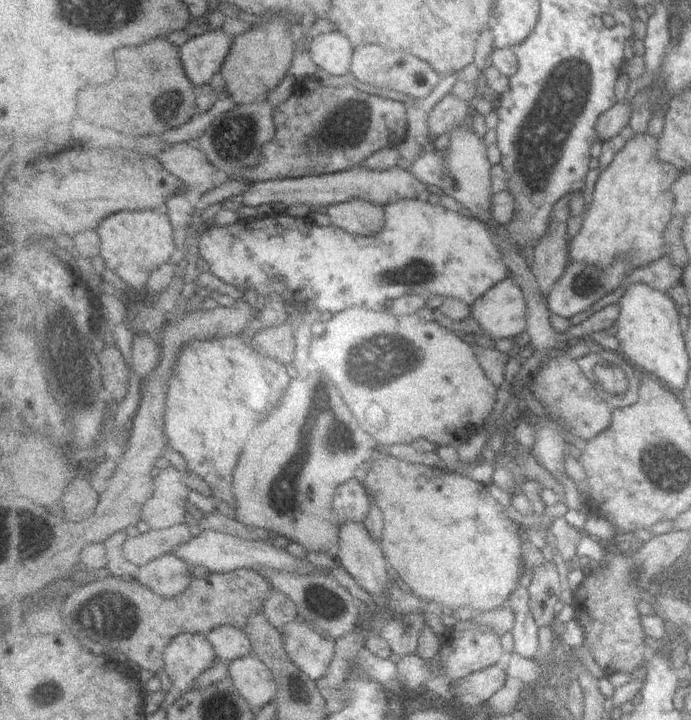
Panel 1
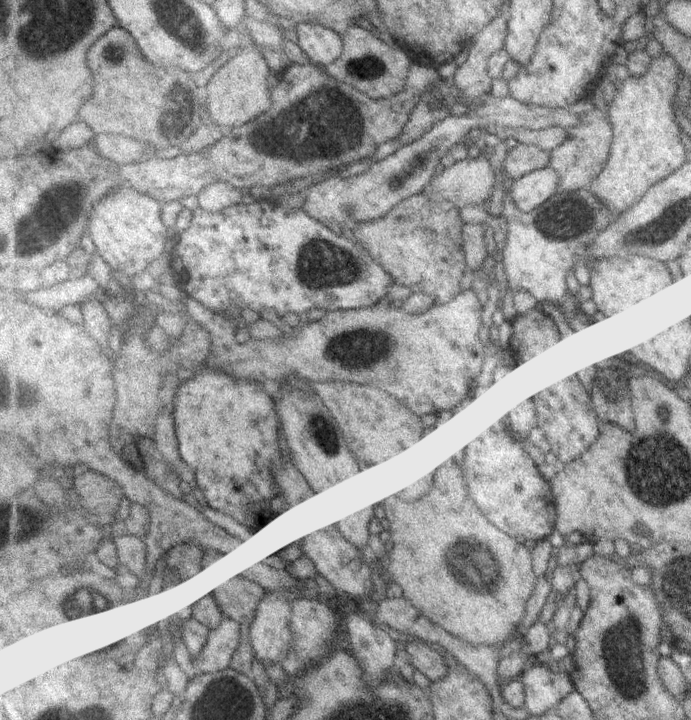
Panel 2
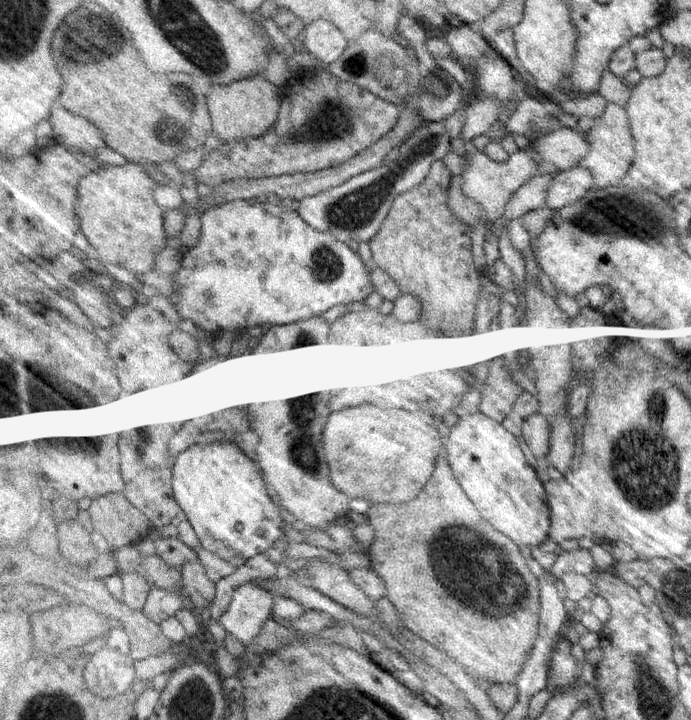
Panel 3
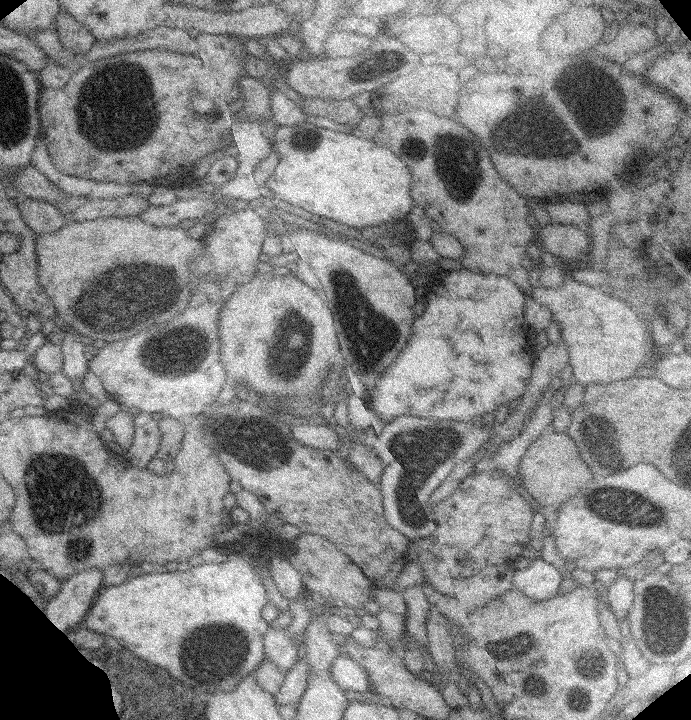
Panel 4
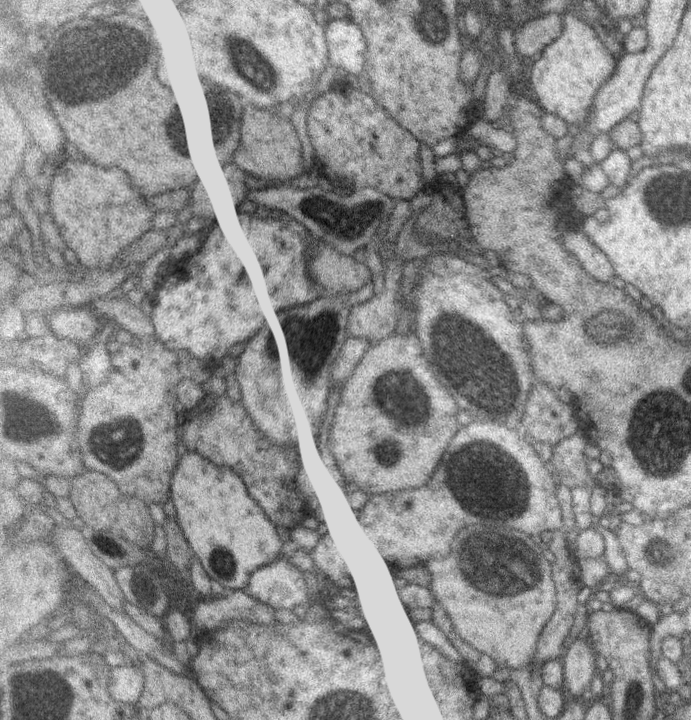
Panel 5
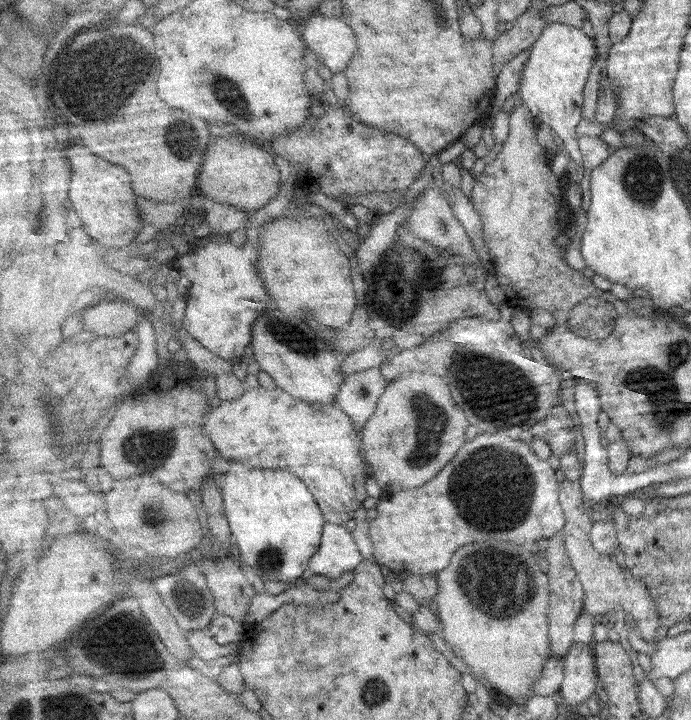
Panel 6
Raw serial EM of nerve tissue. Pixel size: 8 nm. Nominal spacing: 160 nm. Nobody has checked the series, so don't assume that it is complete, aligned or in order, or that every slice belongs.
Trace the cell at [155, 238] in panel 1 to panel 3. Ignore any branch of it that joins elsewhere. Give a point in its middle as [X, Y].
[123, 223]

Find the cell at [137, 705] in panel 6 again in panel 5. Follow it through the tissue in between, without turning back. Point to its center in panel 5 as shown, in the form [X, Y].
[128, 686]

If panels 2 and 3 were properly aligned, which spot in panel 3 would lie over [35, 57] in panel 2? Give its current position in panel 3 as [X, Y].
[10, 39]

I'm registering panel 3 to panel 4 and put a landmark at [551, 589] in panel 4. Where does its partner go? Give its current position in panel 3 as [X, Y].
[318, 23]

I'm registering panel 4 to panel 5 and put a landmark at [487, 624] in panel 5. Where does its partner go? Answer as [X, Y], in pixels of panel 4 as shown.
[86, 240]

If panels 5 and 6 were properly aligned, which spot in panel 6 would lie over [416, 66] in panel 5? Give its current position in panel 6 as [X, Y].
[407, 59]

